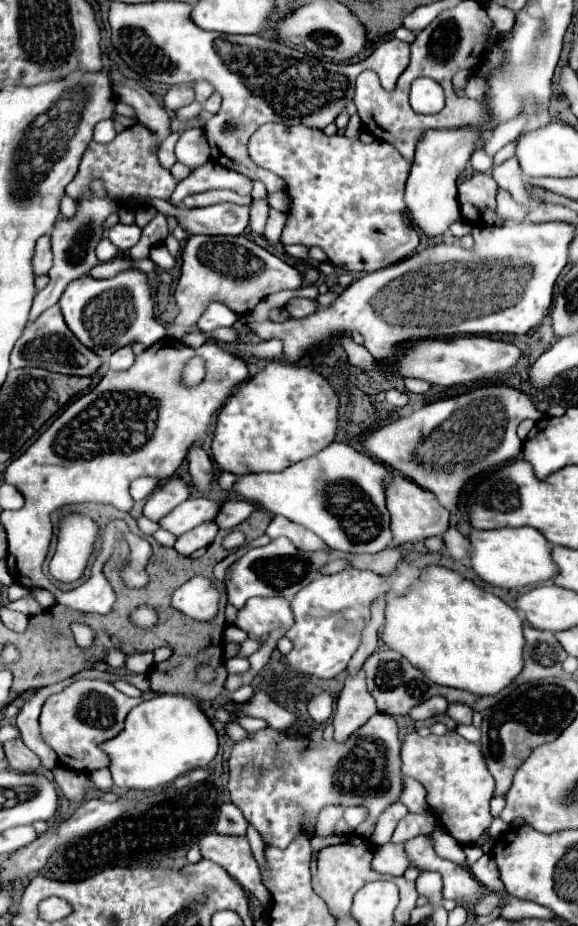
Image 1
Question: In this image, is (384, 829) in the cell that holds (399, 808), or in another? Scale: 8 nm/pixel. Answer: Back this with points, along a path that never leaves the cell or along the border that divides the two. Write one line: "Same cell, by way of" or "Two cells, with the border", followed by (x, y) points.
Same cell, by way of (388, 814)

